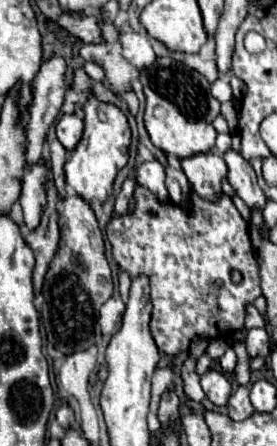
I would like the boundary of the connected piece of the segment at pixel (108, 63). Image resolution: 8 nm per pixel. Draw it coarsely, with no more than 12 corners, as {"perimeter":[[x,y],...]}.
{"perimeter":[[102,23],[104,41],[80,47],[84,61],[104,67],[112,93],[132,91],[138,69],[122,55],[118,31]]}

